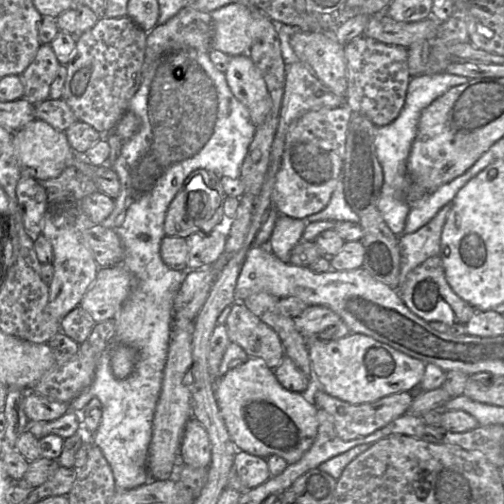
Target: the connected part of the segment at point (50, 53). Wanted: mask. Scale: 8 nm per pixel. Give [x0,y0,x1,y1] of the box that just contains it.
[19,44,59,104]

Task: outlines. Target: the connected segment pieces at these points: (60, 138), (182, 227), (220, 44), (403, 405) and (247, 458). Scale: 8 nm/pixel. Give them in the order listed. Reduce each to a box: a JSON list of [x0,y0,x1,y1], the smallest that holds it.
[[13,119,74,180],[164,169,228,238],[210,2,261,56],[310,387,414,441],[234,450,270,489]]

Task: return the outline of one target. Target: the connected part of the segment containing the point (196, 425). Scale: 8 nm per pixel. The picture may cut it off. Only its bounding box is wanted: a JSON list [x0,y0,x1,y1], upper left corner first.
[179,416,212,468]

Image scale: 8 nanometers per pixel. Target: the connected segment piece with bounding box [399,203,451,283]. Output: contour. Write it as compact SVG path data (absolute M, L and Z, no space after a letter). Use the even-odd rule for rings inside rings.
M451 203L417 231L399 236L401 283L407 274L430 257L440 255L441 236Z

